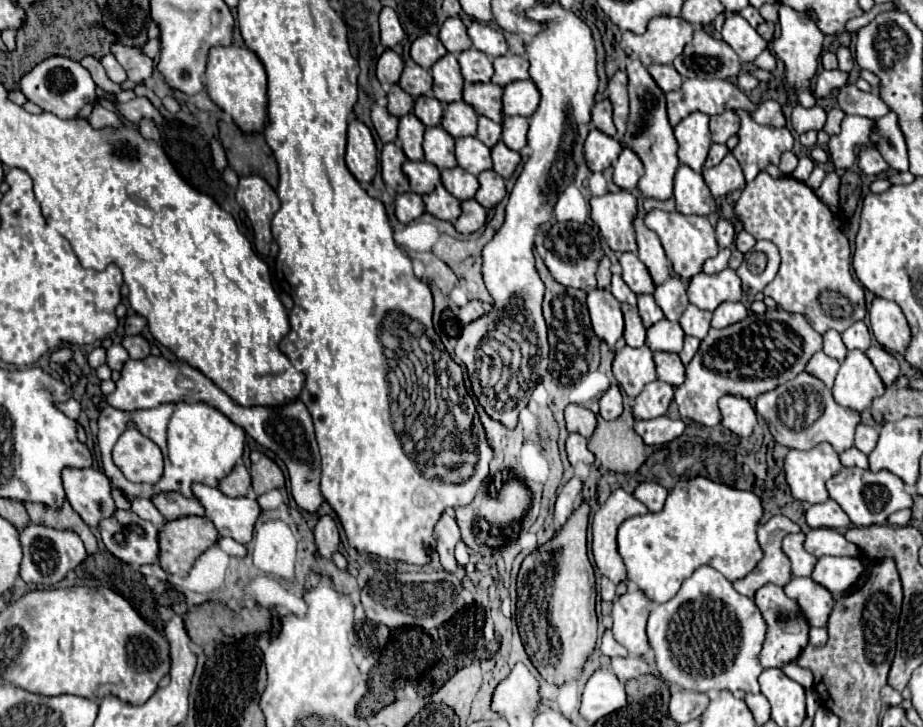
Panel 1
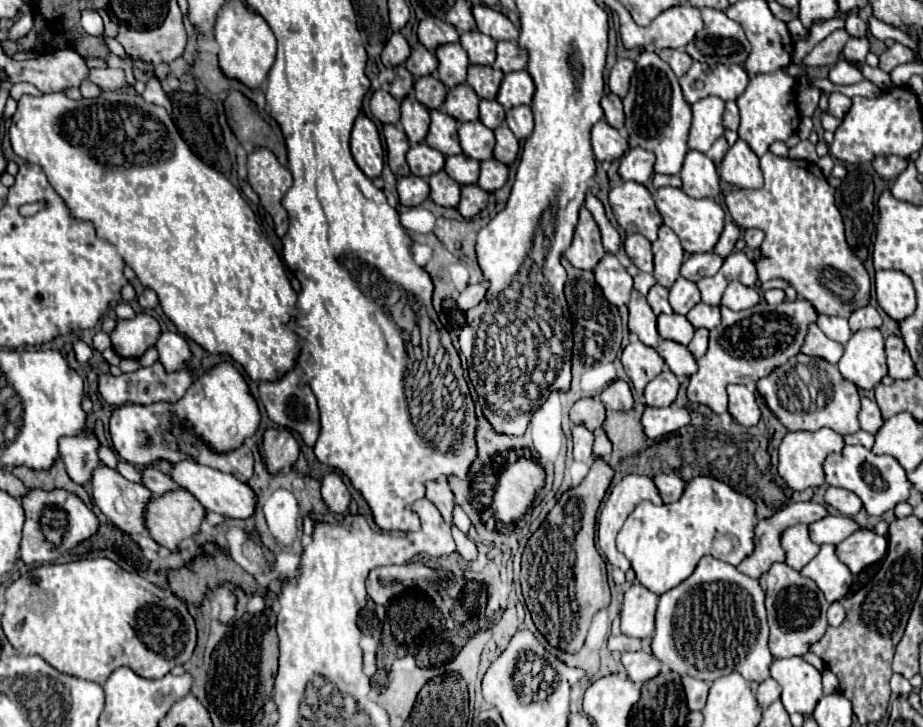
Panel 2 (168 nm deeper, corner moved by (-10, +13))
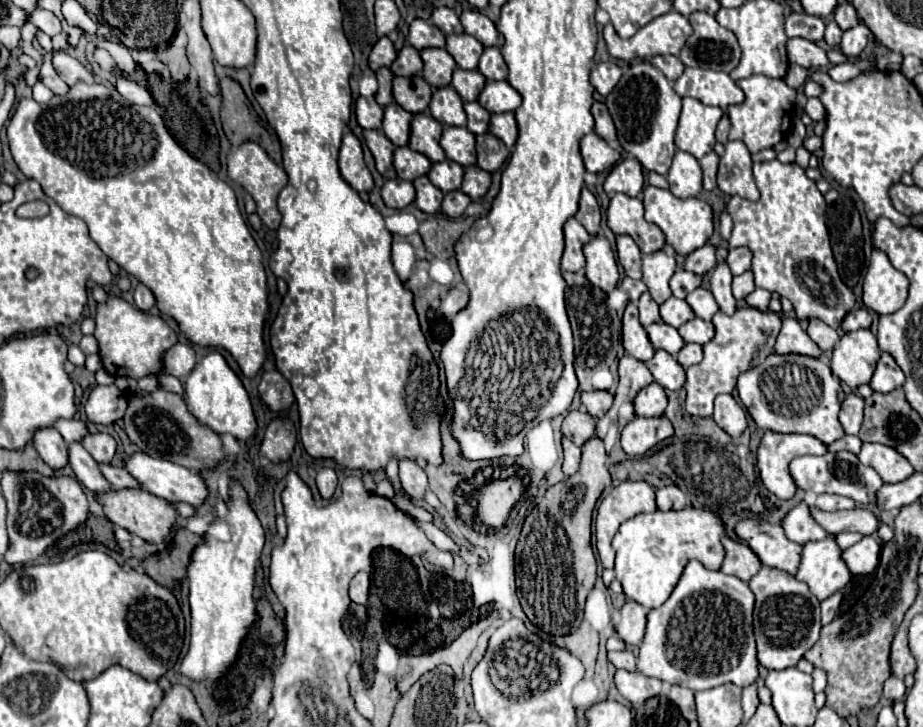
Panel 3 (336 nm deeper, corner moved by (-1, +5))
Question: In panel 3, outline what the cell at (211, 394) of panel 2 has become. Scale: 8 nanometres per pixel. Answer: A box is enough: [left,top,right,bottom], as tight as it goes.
[184,351,256,441]

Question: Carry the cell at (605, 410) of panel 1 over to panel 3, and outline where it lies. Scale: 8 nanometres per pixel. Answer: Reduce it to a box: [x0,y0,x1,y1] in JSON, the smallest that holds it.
[580,391,612,419]

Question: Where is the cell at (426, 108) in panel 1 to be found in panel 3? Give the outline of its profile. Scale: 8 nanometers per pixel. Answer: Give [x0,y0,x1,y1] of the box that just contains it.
[392,75,432,113]

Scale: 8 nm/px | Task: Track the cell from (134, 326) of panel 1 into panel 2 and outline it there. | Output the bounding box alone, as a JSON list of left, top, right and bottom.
[139,289,159,311]

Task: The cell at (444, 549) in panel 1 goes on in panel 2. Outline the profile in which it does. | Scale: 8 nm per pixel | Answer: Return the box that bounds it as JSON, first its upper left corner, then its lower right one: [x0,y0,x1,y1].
[425,479,455,525]

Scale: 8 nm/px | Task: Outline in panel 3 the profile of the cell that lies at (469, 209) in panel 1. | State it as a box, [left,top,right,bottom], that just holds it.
[442,191,470,217]

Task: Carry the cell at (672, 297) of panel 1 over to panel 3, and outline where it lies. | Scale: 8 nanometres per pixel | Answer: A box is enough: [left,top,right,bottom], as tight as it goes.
[660,297,694,327]

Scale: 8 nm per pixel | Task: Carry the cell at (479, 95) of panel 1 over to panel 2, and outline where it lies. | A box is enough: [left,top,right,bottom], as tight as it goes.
[467,65,503,101]

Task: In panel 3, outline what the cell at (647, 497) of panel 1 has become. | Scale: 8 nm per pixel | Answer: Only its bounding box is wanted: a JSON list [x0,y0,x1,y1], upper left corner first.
[656,485,688,511]

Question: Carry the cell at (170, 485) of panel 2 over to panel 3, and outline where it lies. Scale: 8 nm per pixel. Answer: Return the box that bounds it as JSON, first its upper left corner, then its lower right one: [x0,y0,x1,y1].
[98,463,140,489]

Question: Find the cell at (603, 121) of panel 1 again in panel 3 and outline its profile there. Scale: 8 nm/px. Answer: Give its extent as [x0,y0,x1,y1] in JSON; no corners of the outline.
[592,101,616,141]

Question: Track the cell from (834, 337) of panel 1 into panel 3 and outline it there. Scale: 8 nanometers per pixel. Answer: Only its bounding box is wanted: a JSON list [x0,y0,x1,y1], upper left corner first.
[806,319,838,353]

